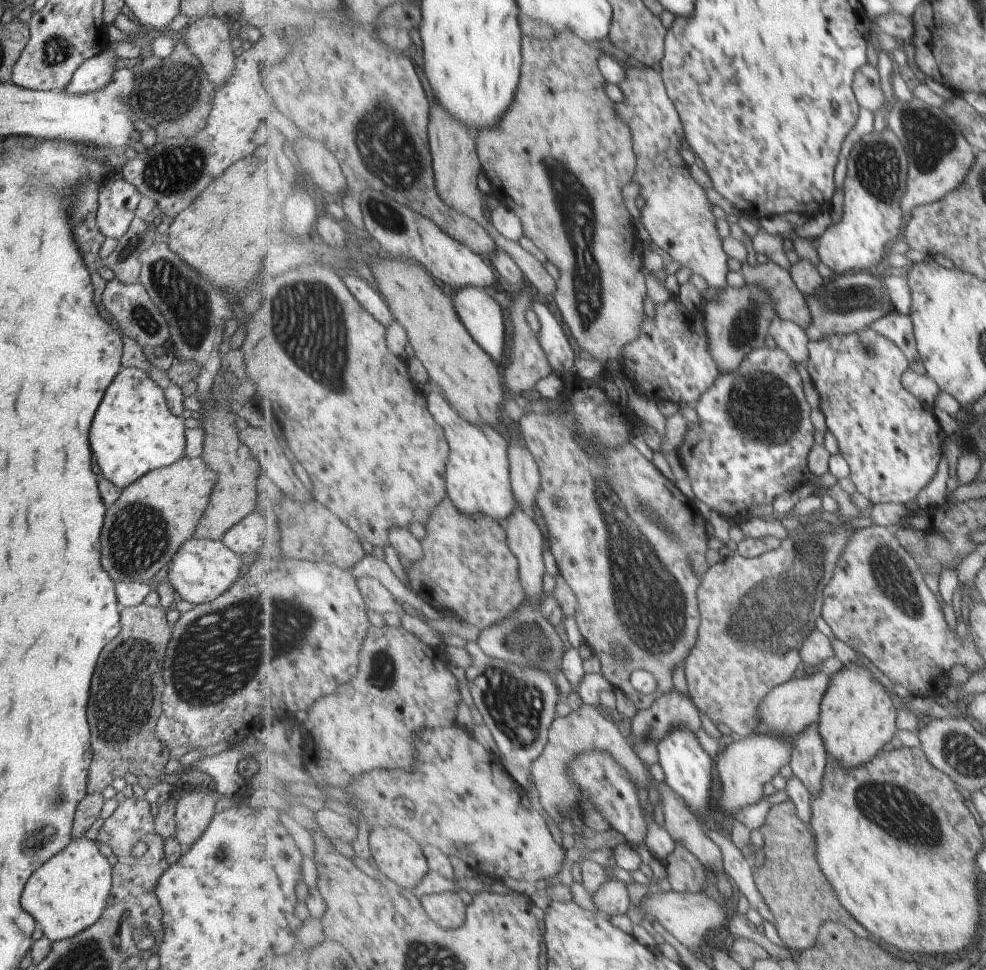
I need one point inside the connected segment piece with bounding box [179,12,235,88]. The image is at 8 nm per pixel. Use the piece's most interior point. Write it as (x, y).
(208, 39)

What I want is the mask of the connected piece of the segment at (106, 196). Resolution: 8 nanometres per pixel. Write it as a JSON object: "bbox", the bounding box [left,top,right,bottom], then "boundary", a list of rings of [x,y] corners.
{"bbox":[96,178,141,238],"boundary":[[[122,178],[107,182],[99,186],[96,201],[96,225],[105,238],[121,238],[129,228],[132,218],[135,217],[135,207],[140,202],[141,196],[137,189]]]}

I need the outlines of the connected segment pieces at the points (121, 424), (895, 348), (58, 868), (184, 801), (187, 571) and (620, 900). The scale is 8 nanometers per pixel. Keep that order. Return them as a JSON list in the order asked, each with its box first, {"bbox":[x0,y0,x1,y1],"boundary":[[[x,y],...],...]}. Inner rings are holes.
[{"bbox":[89,367,184,488],"boundary":[[[120,367],[111,384],[107,386],[89,426],[89,450],[91,454],[95,452],[95,462],[101,474],[109,478],[109,482],[117,488],[123,488],[150,470],[173,464],[183,456],[184,416],[184,412],[178,416],[172,414],[168,409],[164,390],[149,378],[147,373],[138,368]]]},{"bbox":[805,327,944,505],"boundary":[[[867,327],[850,335],[824,337],[821,341],[811,341],[809,348],[810,359],[805,364],[819,394],[819,408],[825,413],[828,428],[831,429],[838,438],[840,453],[849,461],[851,469],[849,477],[856,487],[856,490],[863,494],[863,496],[866,496],[875,505],[884,505],[887,503],[904,505],[917,501],[919,493],[927,486],[927,483],[933,478],[937,470],[939,450],[941,450],[944,433],[939,430],[933,414],[927,412],[926,404],[919,400],[913,393],[910,393],[902,383],[903,375],[910,369],[910,360],[906,353],[904,353],[902,348],[899,348],[899,345],[895,344],[894,341],[875,332],[871,327]]]},{"bbox":[21,837,111,941],"boundary":[[[79,837],[70,841],[59,852],[47,859],[31,876],[27,878],[21,890],[21,908],[35,920],[35,926],[41,928],[42,936],[47,940],[60,941],[74,934],[81,933],[90,927],[106,907],[108,892],[111,884],[110,865],[107,859],[99,853],[96,842]]]},{"bbox":[174,792,215,850],"boundary":[[[206,792],[178,794],[174,811],[174,837],[183,850],[188,849],[206,829],[214,814],[215,797]]]},{"bbox":[167,536,247,605],"boundary":[[[191,536],[176,548],[171,560],[167,562],[167,582],[182,600],[195,605],[208,603],[235,582],[247,561],[227,548],[219,539],[214,541]]]},{"bbox":[593,880,631,918],"boundary":[[[619,880],[603,884],[593,896],[593,900],[598,909],[597,912],[607,918],[627,914],[629,906],[631,906],[631,898],[627,894],[627,886]]]}]

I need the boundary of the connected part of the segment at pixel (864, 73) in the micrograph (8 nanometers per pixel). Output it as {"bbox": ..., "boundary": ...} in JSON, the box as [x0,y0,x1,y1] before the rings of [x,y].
{"bbox":[854,64,887,115],"boundary":[[[869,64],[857,68],[854,91],[857,104],[877,115],[887,100],[883,92],[883,84],[881,84],[881,73],[878,68],[869,66]]]}

